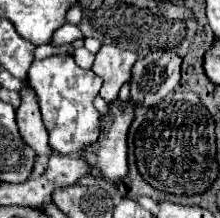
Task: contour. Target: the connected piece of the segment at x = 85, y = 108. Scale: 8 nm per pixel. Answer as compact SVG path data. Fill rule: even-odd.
M58 54L44 60L34 60L28 70L28 84L34 88L42 112L42 122L50 136L52 150L60 154L74 154L98 140L100 112L92 106L94 96L102 86L92 70L80 68L70 54Z

